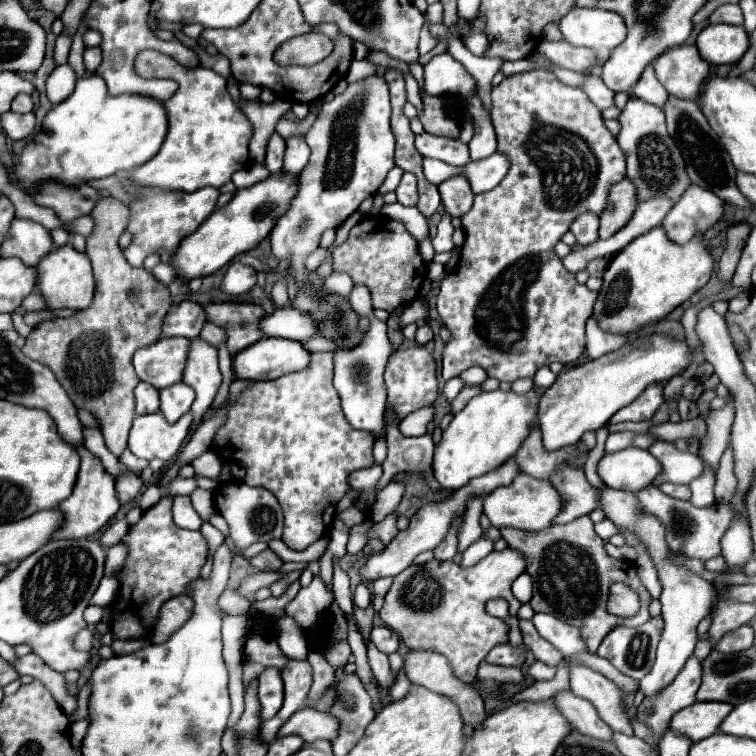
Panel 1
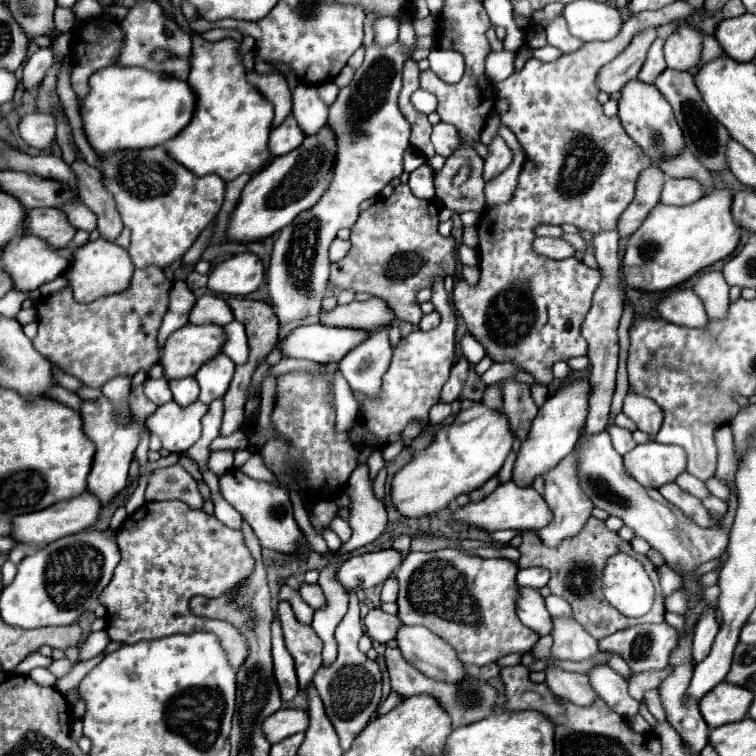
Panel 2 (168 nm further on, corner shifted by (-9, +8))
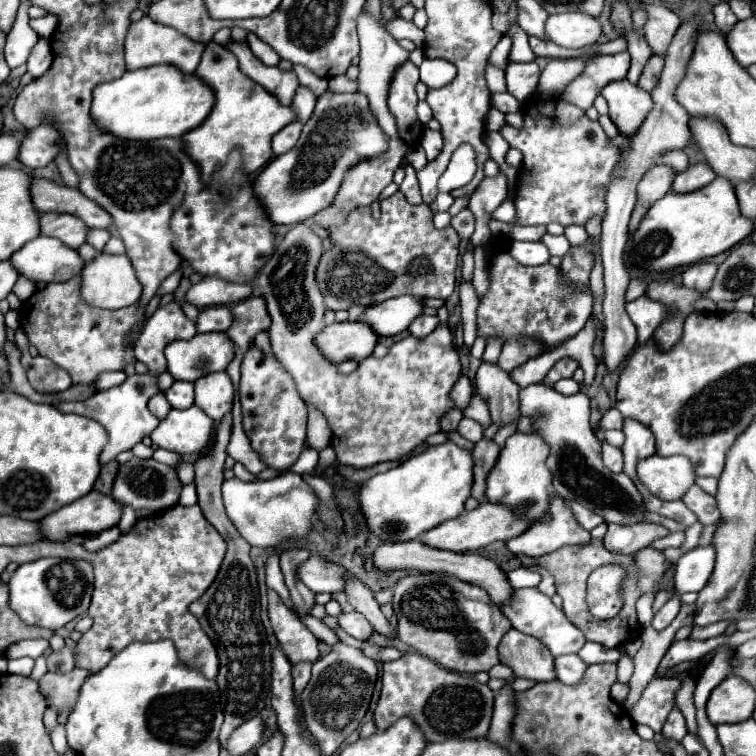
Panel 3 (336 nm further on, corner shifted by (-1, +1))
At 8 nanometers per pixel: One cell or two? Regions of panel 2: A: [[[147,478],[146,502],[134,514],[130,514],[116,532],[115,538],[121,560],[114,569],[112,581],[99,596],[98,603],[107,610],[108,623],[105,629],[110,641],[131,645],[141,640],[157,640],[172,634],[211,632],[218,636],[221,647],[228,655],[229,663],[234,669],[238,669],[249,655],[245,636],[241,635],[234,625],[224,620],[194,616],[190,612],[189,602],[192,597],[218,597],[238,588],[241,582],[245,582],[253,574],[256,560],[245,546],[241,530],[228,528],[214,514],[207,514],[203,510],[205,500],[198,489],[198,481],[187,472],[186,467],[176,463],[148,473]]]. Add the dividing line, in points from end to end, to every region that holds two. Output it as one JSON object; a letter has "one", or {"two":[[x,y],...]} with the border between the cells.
{"A":{"two":[[146,501],[179,499],[190,507],[202,509]]}}

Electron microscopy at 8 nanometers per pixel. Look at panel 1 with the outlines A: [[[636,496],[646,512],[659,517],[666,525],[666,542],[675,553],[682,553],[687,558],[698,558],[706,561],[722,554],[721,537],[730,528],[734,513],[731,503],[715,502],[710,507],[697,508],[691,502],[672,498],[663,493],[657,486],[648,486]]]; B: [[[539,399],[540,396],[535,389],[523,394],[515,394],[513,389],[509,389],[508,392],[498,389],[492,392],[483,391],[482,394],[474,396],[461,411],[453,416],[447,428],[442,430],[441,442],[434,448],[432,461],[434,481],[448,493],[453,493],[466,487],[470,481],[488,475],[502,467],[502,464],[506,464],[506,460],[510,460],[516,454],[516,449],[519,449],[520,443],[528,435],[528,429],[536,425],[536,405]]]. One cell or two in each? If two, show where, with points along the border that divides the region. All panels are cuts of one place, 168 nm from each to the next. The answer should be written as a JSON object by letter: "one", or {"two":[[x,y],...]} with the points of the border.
{"A":"one","B":"one"}

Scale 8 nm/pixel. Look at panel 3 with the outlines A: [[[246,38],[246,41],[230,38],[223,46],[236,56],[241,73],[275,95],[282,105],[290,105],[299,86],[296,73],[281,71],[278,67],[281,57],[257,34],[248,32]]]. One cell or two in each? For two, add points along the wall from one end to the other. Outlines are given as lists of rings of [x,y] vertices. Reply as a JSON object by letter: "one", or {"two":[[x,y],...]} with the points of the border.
{"A":{"two":[[247,40],[249,48],[265,64],[277,66]]}}

